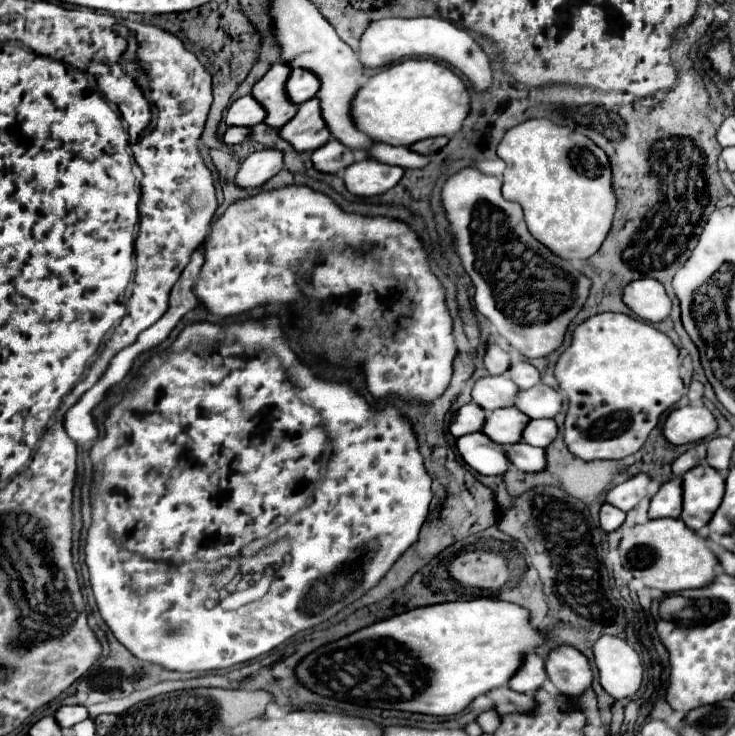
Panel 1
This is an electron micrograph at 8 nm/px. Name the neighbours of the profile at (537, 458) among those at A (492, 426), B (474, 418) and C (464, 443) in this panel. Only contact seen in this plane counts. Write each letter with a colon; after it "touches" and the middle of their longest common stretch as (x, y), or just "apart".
A: touches (512, 444)
B: apart
C: touches (506, 456)

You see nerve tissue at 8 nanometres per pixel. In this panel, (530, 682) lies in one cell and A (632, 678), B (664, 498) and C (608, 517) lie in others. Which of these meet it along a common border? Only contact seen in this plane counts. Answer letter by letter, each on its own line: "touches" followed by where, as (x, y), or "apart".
A: apart
B: apart
C: apart

